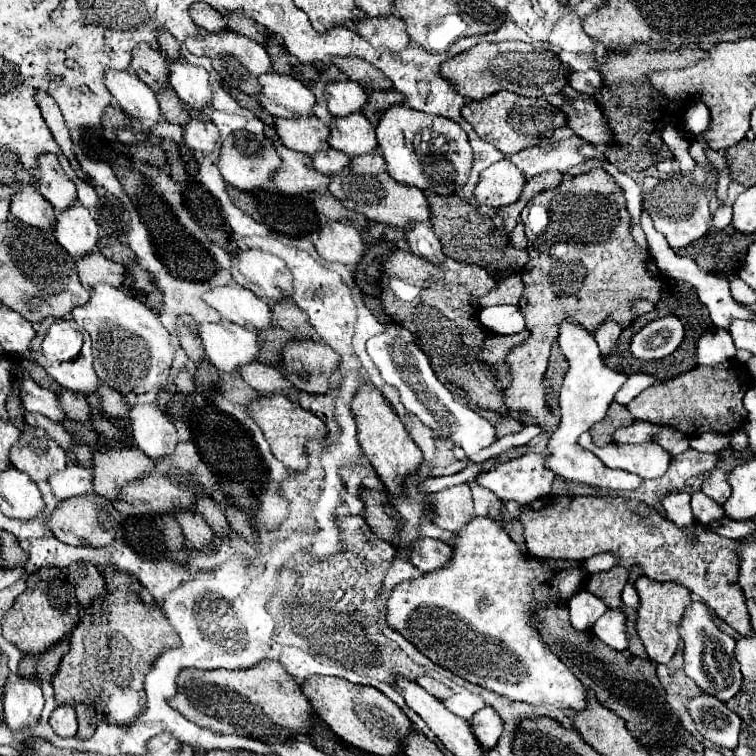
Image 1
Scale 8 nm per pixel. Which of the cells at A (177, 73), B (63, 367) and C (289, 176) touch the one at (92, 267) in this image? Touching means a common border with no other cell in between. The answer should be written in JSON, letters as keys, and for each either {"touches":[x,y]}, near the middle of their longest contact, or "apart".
{"A":"apart","B":"apart","C":"apart"}

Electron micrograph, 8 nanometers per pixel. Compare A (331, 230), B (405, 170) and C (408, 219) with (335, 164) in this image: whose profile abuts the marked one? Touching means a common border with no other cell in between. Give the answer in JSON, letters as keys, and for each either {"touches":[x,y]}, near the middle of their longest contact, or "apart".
{"A":"apart","B":"apart","C":{"touches":[344,169]}}

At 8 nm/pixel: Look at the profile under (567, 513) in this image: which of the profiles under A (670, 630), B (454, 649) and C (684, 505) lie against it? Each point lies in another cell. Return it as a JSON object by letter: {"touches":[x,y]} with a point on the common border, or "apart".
{"A":{"touches":[670,581]},"B":{"touches":[551,559]},"C":{"touches":[679,526]}}

